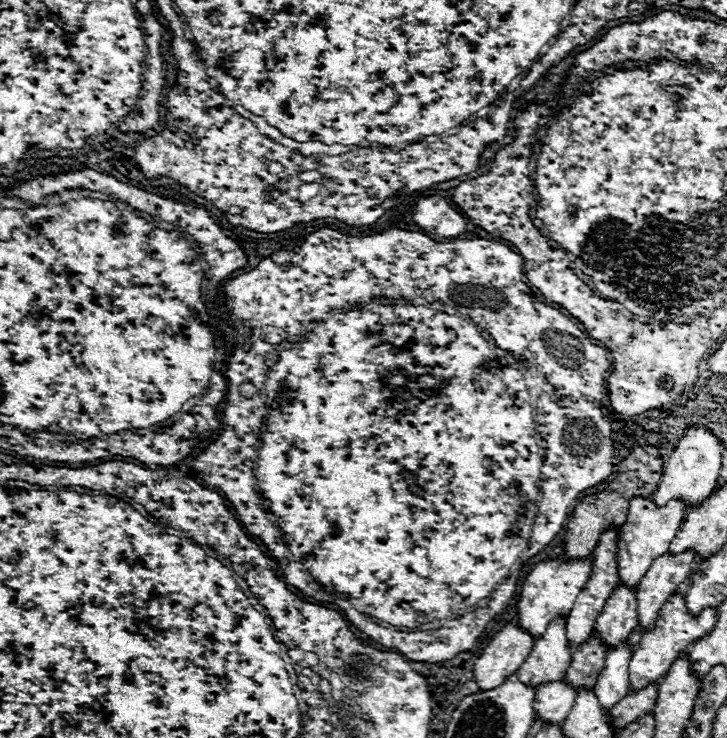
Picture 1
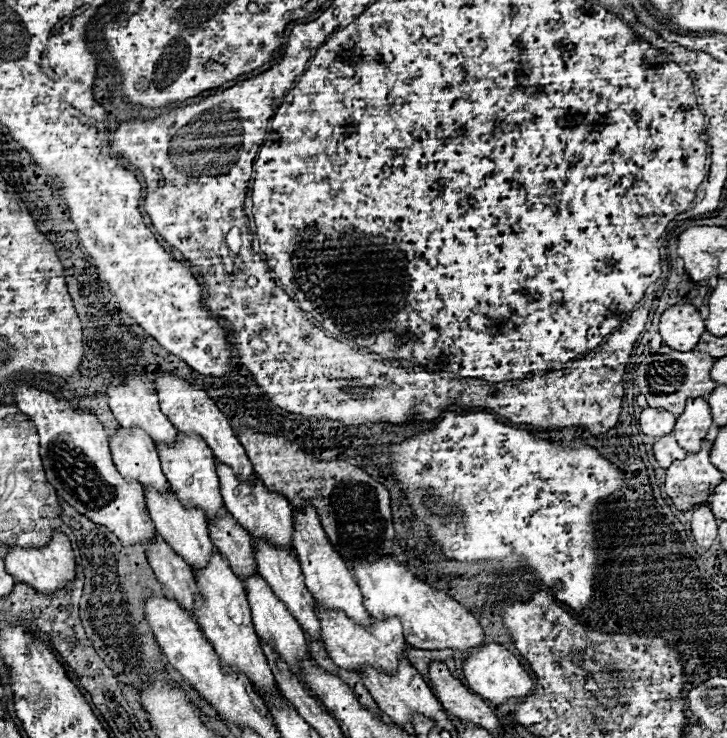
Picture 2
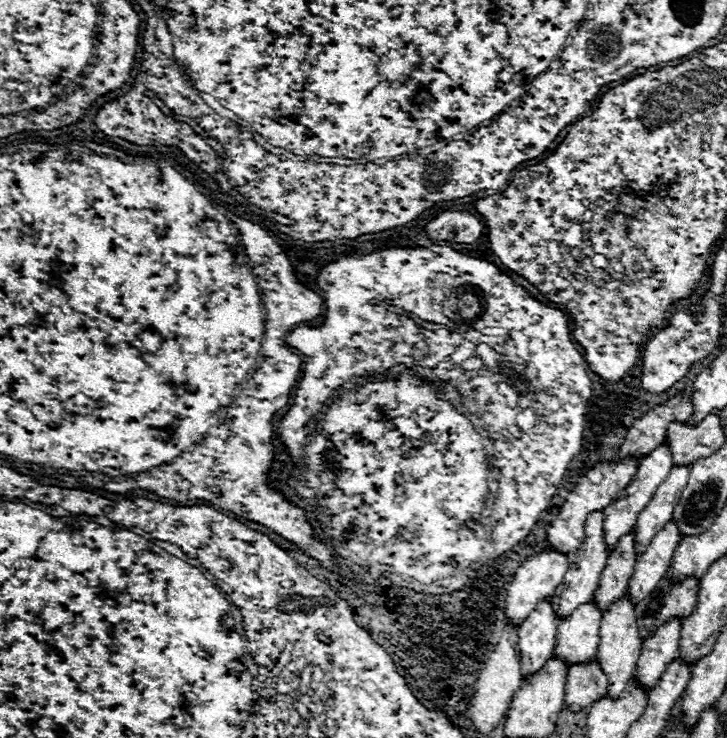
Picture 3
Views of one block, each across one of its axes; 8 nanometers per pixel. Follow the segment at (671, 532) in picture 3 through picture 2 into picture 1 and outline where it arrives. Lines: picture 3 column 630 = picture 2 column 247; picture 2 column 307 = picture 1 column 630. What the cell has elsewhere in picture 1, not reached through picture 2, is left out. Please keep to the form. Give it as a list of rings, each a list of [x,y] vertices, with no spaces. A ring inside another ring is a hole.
[[[624,640],[620,646],[612,648],[606,656],[606,664],[594,686],[594,692],[600,698],[600,704],[608,710],[618,700],[622,700],[624,694],[628,694],[628,690],[630,690],[630,682],[628,682],[630,656],[632,656],[632,646],[628,640]]]

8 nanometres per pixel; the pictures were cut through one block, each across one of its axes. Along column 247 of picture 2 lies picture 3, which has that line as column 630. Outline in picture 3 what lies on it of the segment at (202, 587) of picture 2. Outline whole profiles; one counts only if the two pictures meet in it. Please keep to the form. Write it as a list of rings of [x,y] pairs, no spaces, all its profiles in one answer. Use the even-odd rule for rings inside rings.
[[[624,594],[620,600],[616,600],[602,616],[602,626],[600,626],[600,644],[598,644],[598,662],[602,664],[602,670],[606,670],[608,676],[608,696],[618,698],[622,690],[626,688],[628,680],[632,678],[632,672],[636,668],[638,656],[640,656],[640,646],[642,638],[636,626],[636,604]]]

